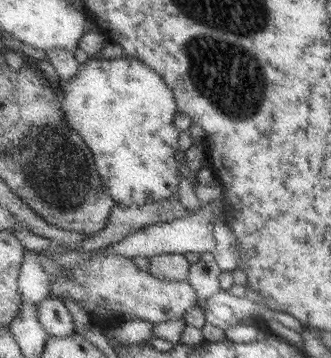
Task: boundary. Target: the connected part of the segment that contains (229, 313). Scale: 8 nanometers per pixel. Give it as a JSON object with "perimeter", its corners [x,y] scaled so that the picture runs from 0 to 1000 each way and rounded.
{"perimeter":[[[665,810],[653,824],[622,838],[619,897],[683,925],[704,908],[725,905],[746,885],[792,885],[801,894],[834,891],[870,913],[906,930],[912,899],[864,874],[816,866],[804,855],[779,852],[758,835],[701,827],[689,810]]]}

